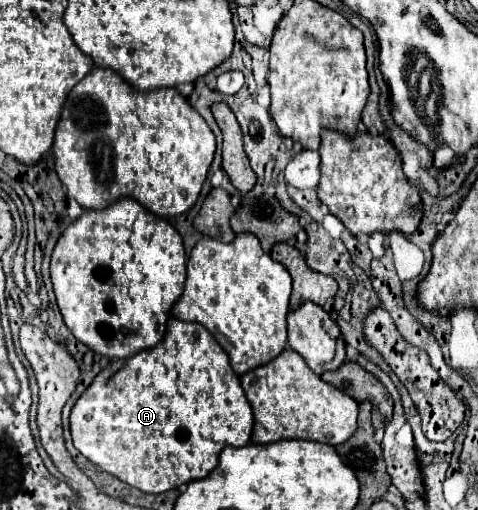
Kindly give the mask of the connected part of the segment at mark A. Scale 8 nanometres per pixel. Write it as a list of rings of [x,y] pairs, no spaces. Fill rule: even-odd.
[[[170,319],[160,345],[140,351],[130,359],[112,361],[100,377],[82,393],[70,413],[74,447],[102,471],[144,493],[166,493],[194,479],[204,479],[216,465],[224,447],[244,447],[250,443],[254,427],[252,407],[240,387],[240,377],[232,371],[224,349],[200,327]]]

